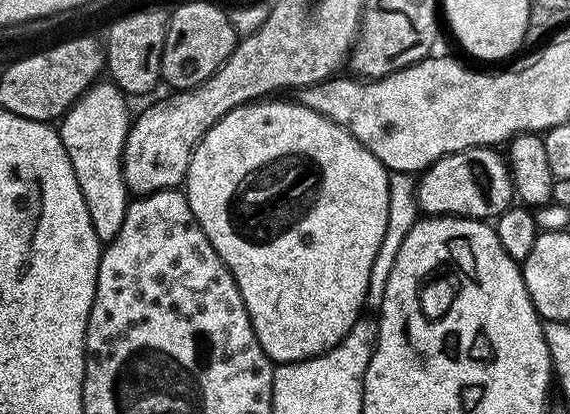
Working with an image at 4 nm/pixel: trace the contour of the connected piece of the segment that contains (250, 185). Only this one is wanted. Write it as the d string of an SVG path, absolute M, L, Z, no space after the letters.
M264 98L259 102L249 102L241 104L239 108L232 108L204 135L190 158L186 195L190 210L194 210L194 218L198 218L206 238L210 238L214 250L218 250L222 262L230 270L242 294L242 302L246 306L262 350L266 350L268 357L279 365L312 359L338 346L365 311L370 266L374 266L374 254L378 254L382 246L382 234L386 234L390 173L383 162L374 158L370 150L366 150L348 133L347 128L339 128L332 120L327 120L322 114L314 114L314 110L306 110L306 106L299 102L292 101L291 104L288 100L276 99L280 98Z

